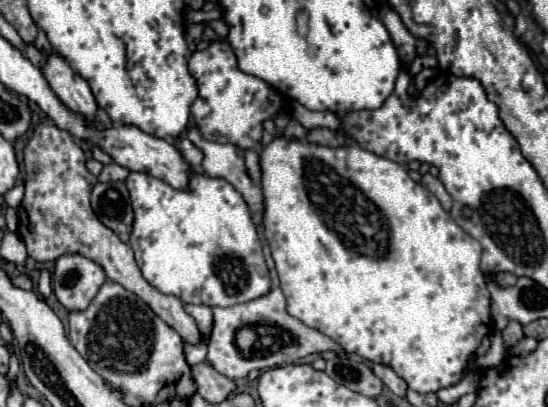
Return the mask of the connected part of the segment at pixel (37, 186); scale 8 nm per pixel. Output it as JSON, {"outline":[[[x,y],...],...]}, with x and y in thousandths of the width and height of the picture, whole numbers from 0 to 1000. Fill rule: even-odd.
{"outline":[[[73,305],[44,369],[44,403],[47,477],[33,511],[29,570],[51,609],[51,629],[69,644],[102,639],[120,624],[150,624],[164,634],[168,644],[186,654],[197,688],[215,693],[230,713],[255,727],[303,796],[310,796],[310,806],[318,806],[332,826],[332,835],[361,845],[361,835],[369,835],[365,811],[358,801],[358,786],[339,771],[332,737],[296,722],[292,713],[274,703],[245,639],[241,609],[172,531],[164,511],[164,472],[179,442],[157,418],[157,383],[135,354],[131,334],[99,305]]]}

